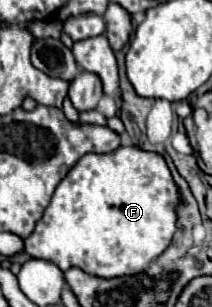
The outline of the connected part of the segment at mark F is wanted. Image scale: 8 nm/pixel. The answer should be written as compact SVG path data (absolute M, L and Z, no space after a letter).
M119 146L107 154L85 154L59 182L49 206L37 222L31 236L25 240L25 252L33 258L55 262L63 272L71 266L97 278L135 276L149 268L171 244L177 208L183 204L179 186L175 184L165 158L157 152L147 152L141 146Z

